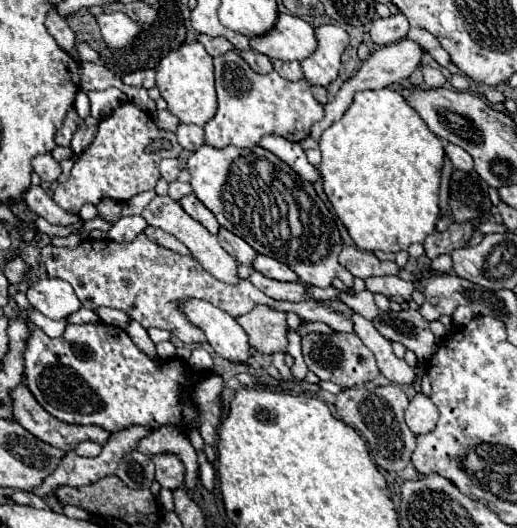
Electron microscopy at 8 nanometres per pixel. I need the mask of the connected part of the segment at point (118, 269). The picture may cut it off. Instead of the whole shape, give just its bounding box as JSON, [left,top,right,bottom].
[41,234,353,346]

